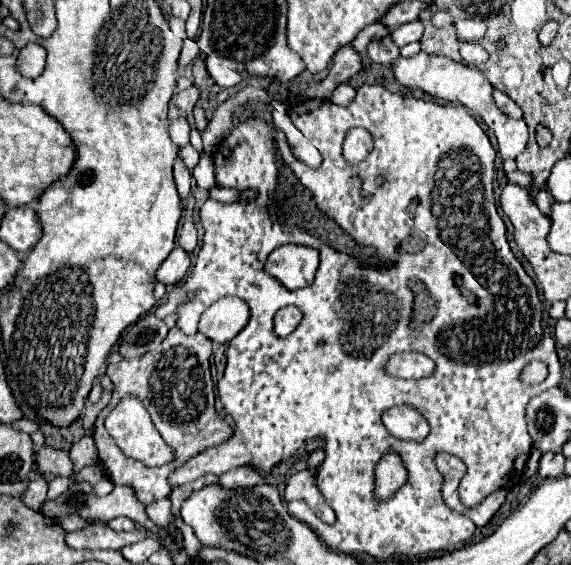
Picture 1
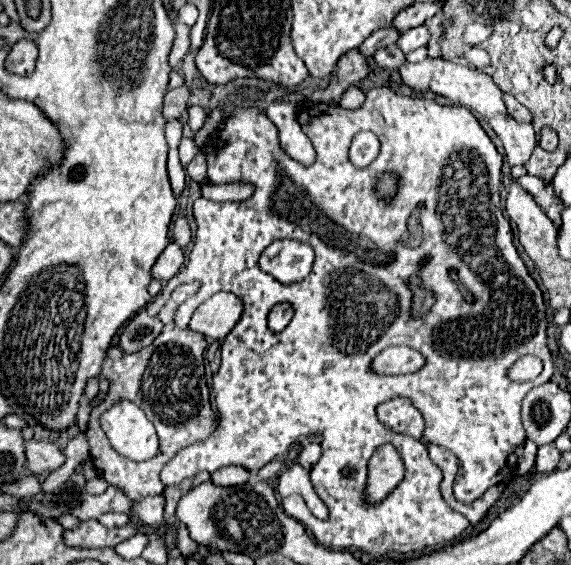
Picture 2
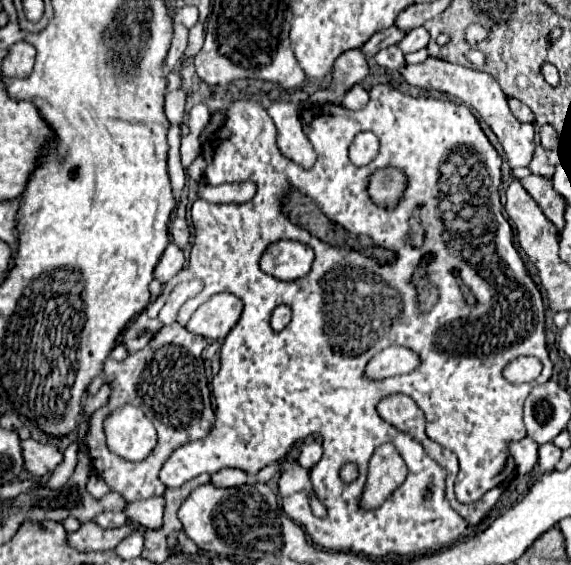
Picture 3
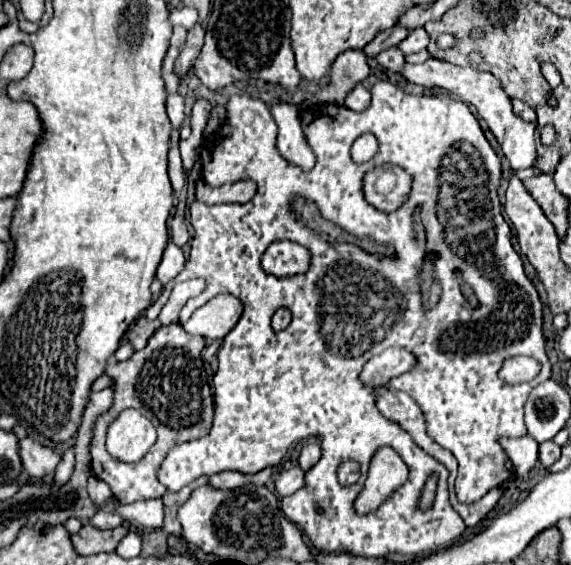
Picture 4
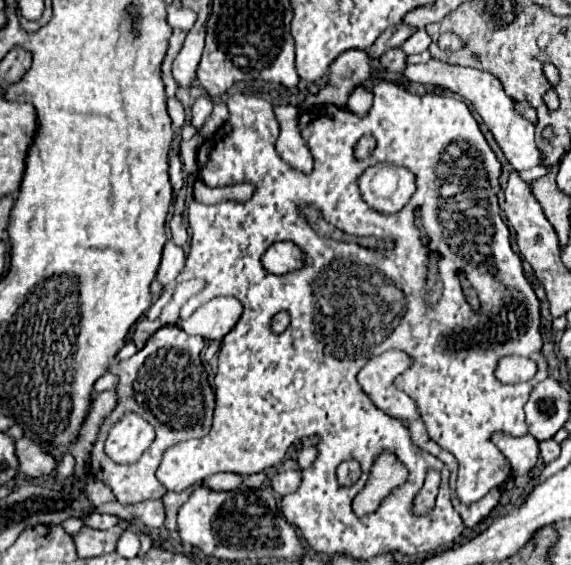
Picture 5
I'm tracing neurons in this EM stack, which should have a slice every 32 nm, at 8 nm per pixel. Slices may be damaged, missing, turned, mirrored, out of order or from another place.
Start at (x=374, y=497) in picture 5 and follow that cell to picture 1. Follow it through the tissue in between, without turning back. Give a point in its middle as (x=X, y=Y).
(x=390, y=474)

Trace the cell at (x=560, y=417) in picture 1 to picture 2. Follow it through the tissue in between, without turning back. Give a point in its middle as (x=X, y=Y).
(x=548, y=409)

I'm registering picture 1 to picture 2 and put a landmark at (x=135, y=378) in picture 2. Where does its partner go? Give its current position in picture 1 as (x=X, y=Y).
(x=141, y=382)

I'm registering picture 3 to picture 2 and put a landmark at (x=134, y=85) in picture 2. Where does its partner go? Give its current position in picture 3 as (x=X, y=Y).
(x=134, y=85)

